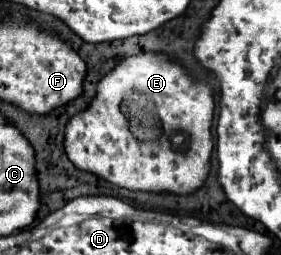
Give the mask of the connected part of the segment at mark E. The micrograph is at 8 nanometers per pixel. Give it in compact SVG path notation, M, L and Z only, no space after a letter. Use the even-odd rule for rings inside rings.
M137 54L121 60L105 78L101 78L101 82L97 84L97 96L89 104L89 108L69 120L65 128L65 150L69 160L79 170L93 172L111 184L129 190L189 194L201 188L209 174L209 156L213 150L211 142L213 108L215 102L209 84L193 82L179 64L171 62L163 54ZM183 120L189 120L189 138L191 138L189 152L185 154L181 154L171 146L171 134L179 128L185 128Z

